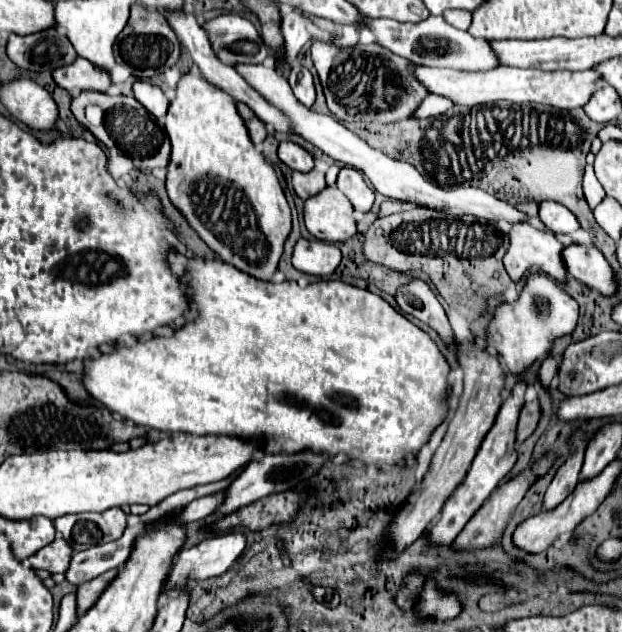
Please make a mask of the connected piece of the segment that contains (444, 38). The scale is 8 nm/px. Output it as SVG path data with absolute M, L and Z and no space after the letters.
M429 16L417 24L405 24L405 22L379 18L379 20L369 20L367 28L373 32L375 40L383 48L391 50L397 56L411 60L413 64L435 66L435 68L453 68L453 70L463 70L463 72L485 72L489 68L501 66L499 56L493 52L489 40L479 40L479 38L473 38L469 32L453 28L451 24L447 24L443 20L443 16Z

